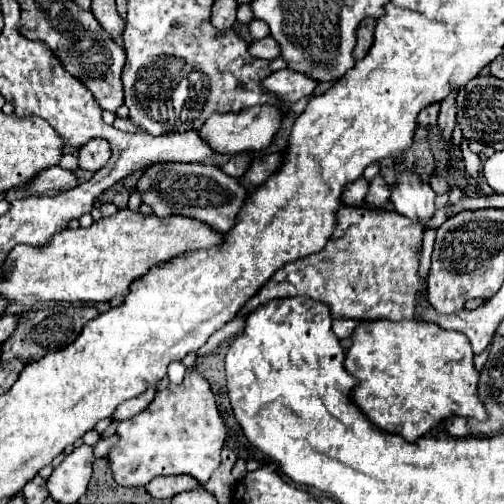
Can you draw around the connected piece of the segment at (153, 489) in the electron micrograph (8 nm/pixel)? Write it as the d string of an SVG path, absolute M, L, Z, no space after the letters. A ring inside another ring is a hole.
M157 476L153 478L145 490L153 496L153 498L171 498L179 492L185 492L185 490L193 490L197 488L197 480L193 480L191 476Z

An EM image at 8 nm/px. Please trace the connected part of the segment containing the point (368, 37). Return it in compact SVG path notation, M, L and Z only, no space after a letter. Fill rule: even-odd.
M367 18L367 20L363 20L361 28L357 30L357 46L355 46L355 50L353 50L355 60L361 60L361 58L367 54L367 50L371 48L371 44L373 44L373 30L375 30L375 24L377 24L375 18Z

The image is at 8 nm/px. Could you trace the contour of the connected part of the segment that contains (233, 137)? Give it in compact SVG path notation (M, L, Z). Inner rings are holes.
M251 106L241 112L229 112L229 114L213 114L209 120L199 128L201 140L209 144L209 148L217 154L241 154L241 152L259 152L265 150L277 128L281 126L281 112L273 110L271 106Z

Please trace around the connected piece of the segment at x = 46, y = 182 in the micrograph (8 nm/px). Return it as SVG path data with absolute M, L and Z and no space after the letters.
M49 168L49 172L41 172L33 184L29 184L31 194L49 194L49 192L65 192L79 184L77 176L63 168Z

